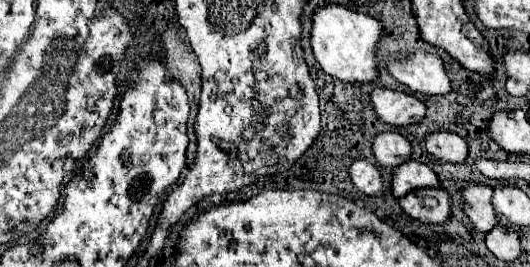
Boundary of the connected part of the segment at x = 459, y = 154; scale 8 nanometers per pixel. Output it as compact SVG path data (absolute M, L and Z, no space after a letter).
M430 132L426 140L426 152L434 158L440 158L444 162L462 162L468 158L468 146L466 140L462 140L454 132Z

